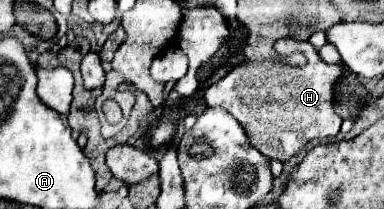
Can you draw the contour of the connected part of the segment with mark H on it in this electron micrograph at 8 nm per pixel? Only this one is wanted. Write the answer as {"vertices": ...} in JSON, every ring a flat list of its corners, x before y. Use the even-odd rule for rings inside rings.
{"vertices":[[306,51,303,54,308,63,302,69,294,69,282,61,248,61,234,67,234,71,230,71,226,77,222,77,218,83,214,83,204,91,206,105,222,107,228,113,232,113,232,117,236,117,236,121,240,121,240,125,248,133,252,145,268,159,288,161,312,137,334,137,340,131,342,119,332,109,332,93,334,93,334,83,342,75,342,67,324,63,316,51]]}

